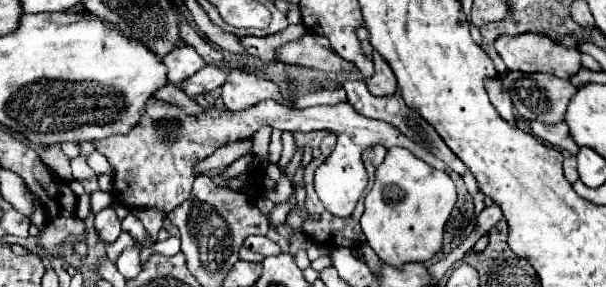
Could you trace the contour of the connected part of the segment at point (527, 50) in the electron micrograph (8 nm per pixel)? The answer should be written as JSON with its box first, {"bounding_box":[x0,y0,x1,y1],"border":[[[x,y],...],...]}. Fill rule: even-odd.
{"bounding_box":[495,34,581,78],"border":[[[517,34],[517,36],[499,36],[495,40],[495,50],[503,58],[509,70],[519,72],[549,72],[557,78],[569,78],[571,74],[579,72],[581,68],[581,52],[575,48],[563,48],[555,44],[551,38],[541,34]]]}

